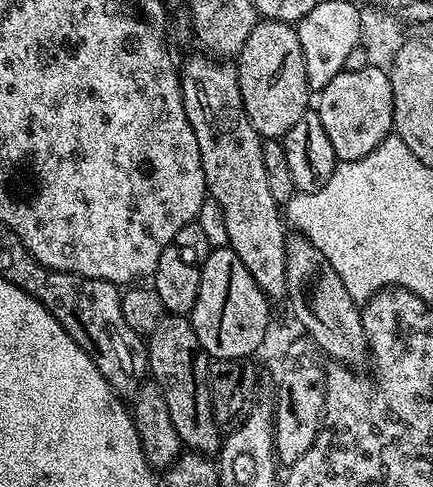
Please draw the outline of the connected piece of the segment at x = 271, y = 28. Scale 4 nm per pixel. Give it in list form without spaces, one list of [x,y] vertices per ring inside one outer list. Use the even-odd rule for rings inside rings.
[[[258,19],[251,34],[247,34],[247,42],[243,42],[243,50],[235,57],[235,67],[247,118],[253,129],[264,139],[284,138],[291,130],[291,126],[295,126],[295,122],[299,122],[299,118],[303,118],[303,114],[310,111],[311,96],[309,100],[309,95],[311,95],[311,89],[305,69],[305,59],[303,58],[303,50],[299,46],[297,29],[292,23]]]

